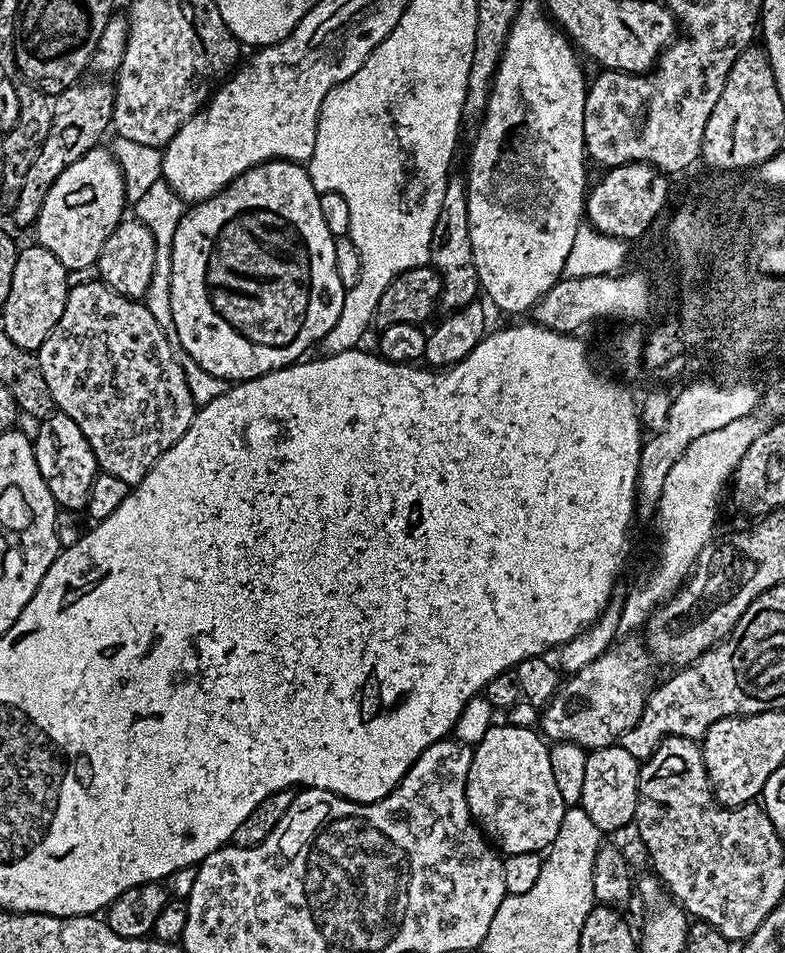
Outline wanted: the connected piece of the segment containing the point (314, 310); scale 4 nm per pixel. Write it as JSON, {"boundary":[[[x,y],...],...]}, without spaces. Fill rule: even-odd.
{"boundary":[[[266,160],[263,164],[255,164],[236,180],[231,180],[226,187],[209,200],[193,203],[178,222],[178,230],[174,230],[172,243],[172,273],[170,274],[170,310],[172,311],[171,327],[176,328],[175,339],[185,348],[187,359],[198,362],[202,370],[214,374],[219,380],[239,382],[253,380],[273,372],[276,368],[286,368],[297,363],[305,355],[308,347],[319,345],[320,339],[331,330],[334,322],[338,322],[338,314],[342,314],[345,288],[342,278],[338,278],[338,266],[334,266],[334,250],[337,237],[326,230],[326,222],[322,219],[320,193],[308,177],[307,167],[294,160]]]}

